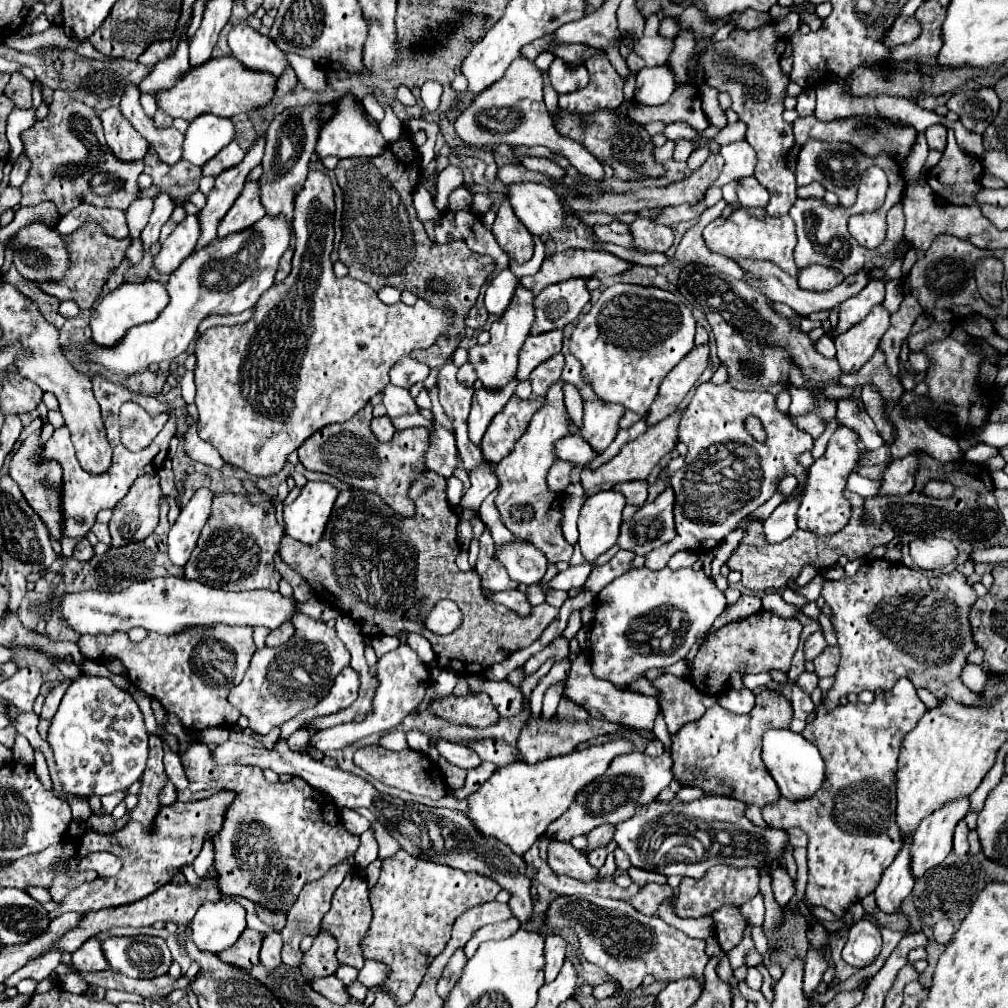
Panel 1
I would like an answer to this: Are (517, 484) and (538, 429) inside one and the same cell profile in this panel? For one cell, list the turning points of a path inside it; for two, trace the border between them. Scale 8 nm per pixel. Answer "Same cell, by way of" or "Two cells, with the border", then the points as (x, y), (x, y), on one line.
Same cell, by way of (527, 486)

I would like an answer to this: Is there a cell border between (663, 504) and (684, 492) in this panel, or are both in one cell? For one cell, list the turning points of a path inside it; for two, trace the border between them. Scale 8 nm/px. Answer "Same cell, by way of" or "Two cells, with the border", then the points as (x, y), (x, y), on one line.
Two cells, with the border (646, 557), (651, 550), (669, 543), (677, 535), (674, 519), (675, 495), (673, 487), (669, 484)

